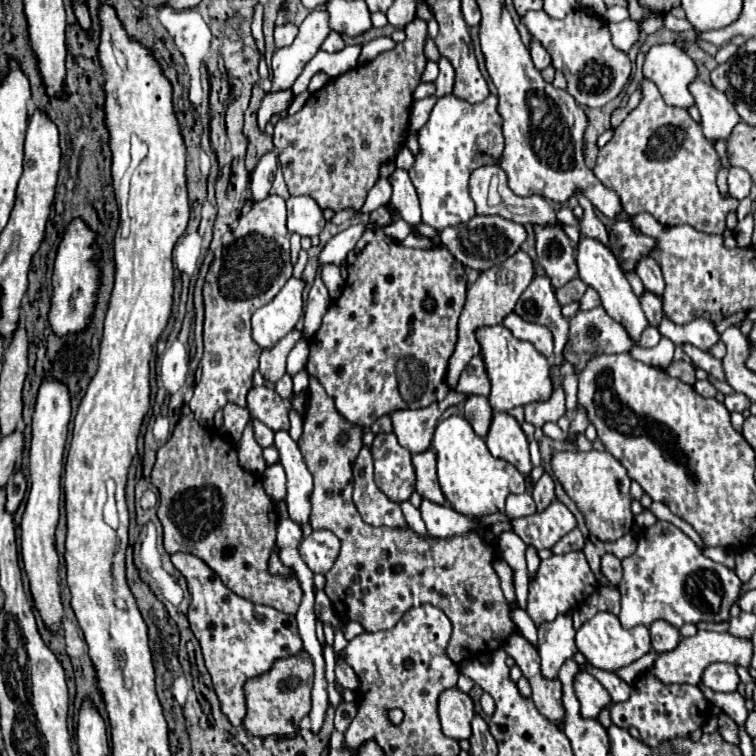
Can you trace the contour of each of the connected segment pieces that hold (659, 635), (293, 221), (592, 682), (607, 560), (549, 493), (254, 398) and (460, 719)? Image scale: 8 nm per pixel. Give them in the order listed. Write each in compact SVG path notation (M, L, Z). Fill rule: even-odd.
M656 620L656 624L650 626L650 636L652 636L652 648L658 654L674 650L680 644L680 638L682 638L680 632L664 620Z
M292 196L288 202L288 230L300 236L318 236L326 226L322 208L310 196Z
M578 672L574 676L574 694L580 702L582 718L598 718L600 710L612 704L606 688L588 672Z
M604 554L602 556L602 572L614 586L618 586L620 578L622 578L622 564L620 564L620 560L614 554Z
M544 474L540 480L538 480L538 484L534 486L534 490L532 490L532 498L534 498L534 502L536 502L536 512L542 512L542 510L546 510L552 502L554 502L554 482L552 482L552 478L548 476L548 474Z
M266 386L252 388L252 392L248 392L248 410L252 418L258 418L274 432L290 430L290 420L288 420L290 402L282 400L274 390Z
M450 688L442 692L440 702L440 722L442 722L442 732L448 738L454 740L468 740L472 736L470 722L474 716L474 704L472 698L458 688Z

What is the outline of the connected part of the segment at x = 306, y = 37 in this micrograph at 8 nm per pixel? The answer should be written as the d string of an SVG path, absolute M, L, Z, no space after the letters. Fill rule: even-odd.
M312 10L306 20L300 24L300 32L296 40L286 46L278 48L272 58L272 92L280 88L290 88L294 80L302 74L304 66L314 58L320 50L322 42L330 34L328 26L328 12L326 10Z

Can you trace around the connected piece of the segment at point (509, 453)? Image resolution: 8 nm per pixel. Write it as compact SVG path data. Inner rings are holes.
M496 412L490 432L486 436L488 450L494 458L502 458L518 468L520 474L528 476L532 472L528 440L520 424L506 412Z

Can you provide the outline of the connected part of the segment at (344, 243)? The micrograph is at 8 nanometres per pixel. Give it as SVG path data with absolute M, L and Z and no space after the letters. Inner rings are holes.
M360 222L360 224L354 224L346 230L342 230L338 236L334 236L320 252L320 266L324 266L324 264L342 266L346 260L346 254L356 246L356 242L364 234L364 230L366 230L366 222Z

